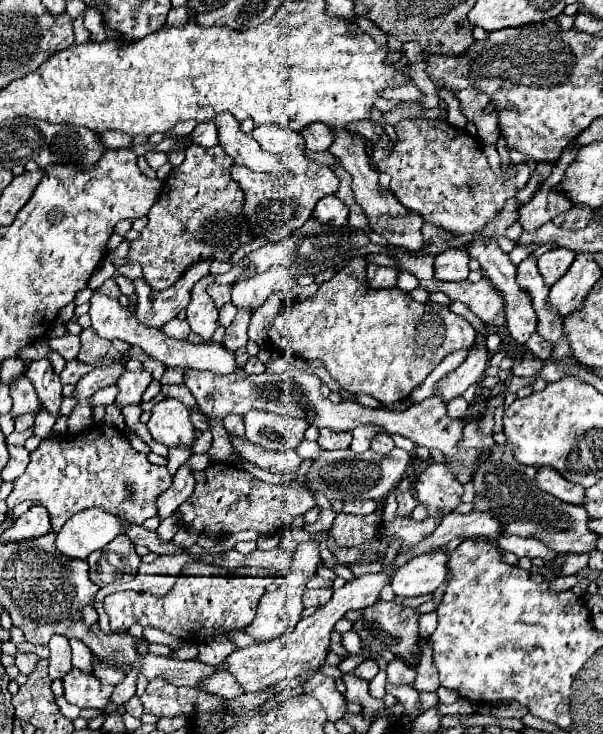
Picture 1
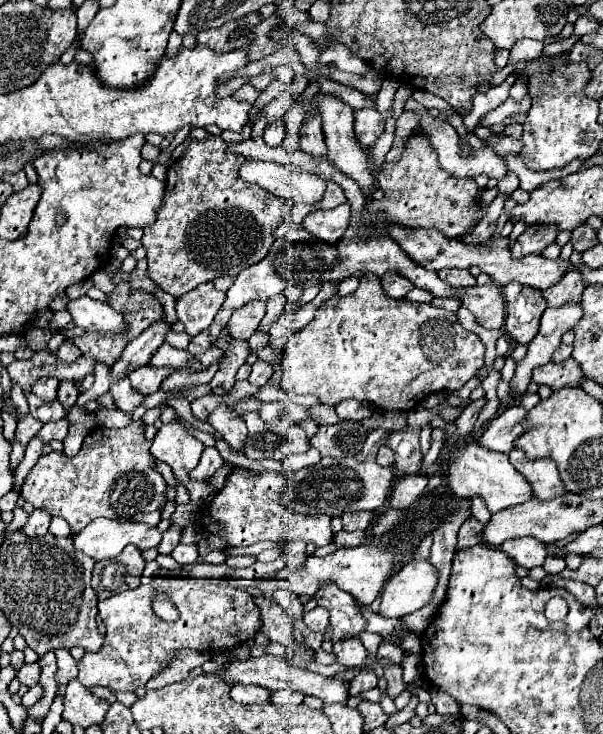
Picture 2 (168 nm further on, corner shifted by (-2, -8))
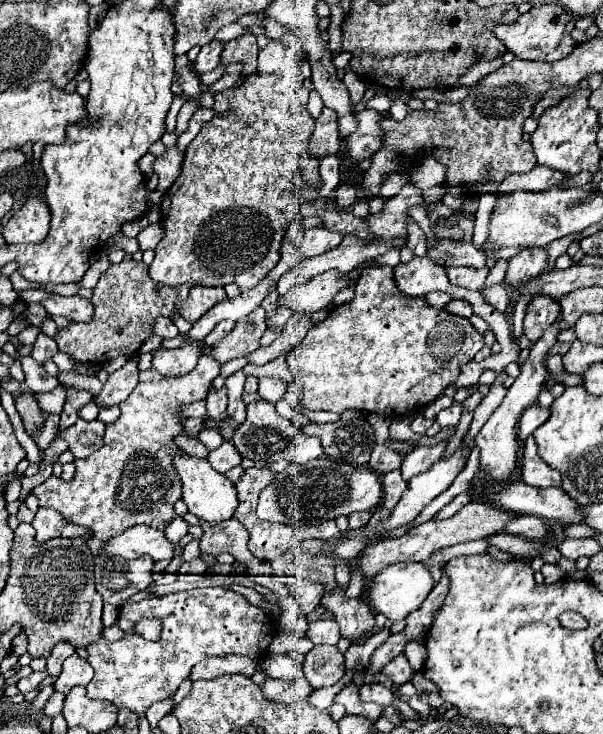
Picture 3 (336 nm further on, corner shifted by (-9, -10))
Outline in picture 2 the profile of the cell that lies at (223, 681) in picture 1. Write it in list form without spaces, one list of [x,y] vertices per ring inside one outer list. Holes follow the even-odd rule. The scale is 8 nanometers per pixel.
[[[233,686],[229,692],[231,700],[239,704],[267,704],[269,694],[271,692],[261,686]]]

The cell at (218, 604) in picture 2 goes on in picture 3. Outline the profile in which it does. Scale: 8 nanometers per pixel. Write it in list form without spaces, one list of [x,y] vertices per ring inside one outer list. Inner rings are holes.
[[[194,588],[178,594],[168,594],[162,598],[144,598],[136,604],[122,604],[118,626],[126,632],[126,636],[118,642],[92,642],[88,646],[88,662],[94,668],[94,678],[86,686],[86,694],[92,700],[108,700],[116,708],[128,708],[136,712],[138,716],[146,714],[150,704],[158,700],[172,698],[178,686],[190,676],[190,670],[210,656],[226,656],[226,654],[238,654],[248,658],[260,658],[268,652],[268,646],[274,638],[274,622],[256,606],[252,606],[242,594],[230,590],[230,588]],[[140,618],[162,618],[162,638],[158,642],[150,642],[134,634],[134,624]]]

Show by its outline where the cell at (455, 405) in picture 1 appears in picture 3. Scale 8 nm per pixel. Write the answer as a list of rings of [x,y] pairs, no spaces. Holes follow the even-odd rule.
[[[454,402],[450,408],[442,410],[438,416],[436,416],[436,422],[440,426],[456,426],[458,420],[460,420],[460,412],[462,412],[462,404],[460,402]]]

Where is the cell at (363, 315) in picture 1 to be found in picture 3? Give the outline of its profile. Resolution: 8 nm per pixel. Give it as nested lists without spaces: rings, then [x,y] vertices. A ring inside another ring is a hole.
[[[368,266],[364,268],[360,280],[356,282],[354,286],[354,298],[352,302],[348,304],[342,304],[342,306],[336,306],[328,318],[320,324],[314,324],[306,338],[304,338],[304,344],[300,342],[298,346],[294,346],[290,352],[288,352],[288,364],[290,364],[290,370],[292,374],[296,376],[296,380],[302,384],[304,388],[304,408],[308,410],[326,410],[326,412],[336,412],[336,414],[342,414],[344,410],[366,410],[366,412],[376,412],[376,414],[386,414],[386,416],[404,416],[408,412],[414,412],[414,410],[420,410],[424,406],[428,406],[432,400],[436,400],[442,390],[450,384],[456,382],[458,374],[460,374],[460,366],[470,362],[474,358],[474,354],[484,346],[484,338],[482,334],[476,332],[476,328],[462,316],[454,316],[450,312],[446,312],[444,308],[432,308],[430,304],[426,304],[426,300],[422,296],[406,296],[402,294],[398,288],[396,288],[396,282],[394,282],[394,270],[390,266]]]

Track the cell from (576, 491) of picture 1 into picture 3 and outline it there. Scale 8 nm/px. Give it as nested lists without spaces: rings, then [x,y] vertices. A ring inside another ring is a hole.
[[[532,436],[524,442],[524,466],[522,466],[522,480],[528,486],[536,488],[548,488],[548,486],[560,486],[560,472],[550,468],[540,456],[538,446]]]

